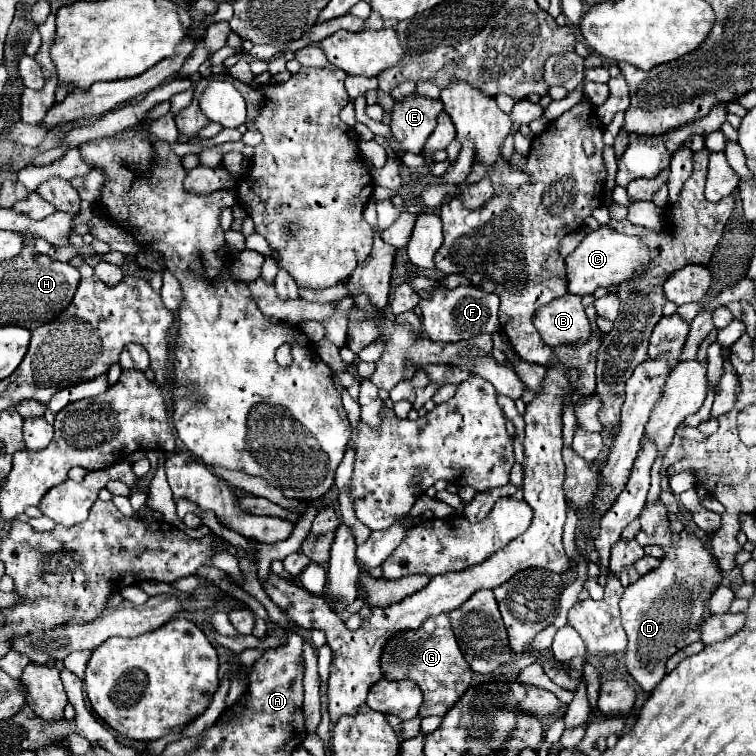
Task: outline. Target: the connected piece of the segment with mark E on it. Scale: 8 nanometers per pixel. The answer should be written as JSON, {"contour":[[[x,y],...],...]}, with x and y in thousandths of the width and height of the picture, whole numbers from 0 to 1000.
{"contour":[[[552,123],[522,134],[515,165],[522,184],[536,194],[536,200],[554,202],[562,194],[565,181],[578,168],[578,152],[583,144],[583,131],[560,128]]]}

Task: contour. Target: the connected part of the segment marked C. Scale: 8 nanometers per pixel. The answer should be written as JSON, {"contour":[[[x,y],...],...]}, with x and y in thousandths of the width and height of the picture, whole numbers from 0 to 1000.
{"contour":[[[795,298],[790,306],[774,311],[774,316],[763,324],[763,329],[750,337],[750,382],[766,393],[782,390],[790,380],[819,377],[832,369],[845,353],[856,353],[858,332],[848,324],[845,313],[824,311],[806,298]]]}

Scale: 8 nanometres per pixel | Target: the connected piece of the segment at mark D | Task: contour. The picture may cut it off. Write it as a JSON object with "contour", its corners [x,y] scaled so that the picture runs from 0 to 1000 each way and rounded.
{"contour":[[[877,687],[864,708],[845,702],[840,714],[848,722],[872,721],[877,726],[874,745],[835,771],[821,790],[824,832],[832,843],[827,880],[837,898],[858,917],[880,896],[880,872],[893,861],[927,848],[927,835],[922,835],[935,819],[938,792],[954,771],[954,753],[940,726],[930,713],[911,705],[888,705],[885,687]]]}

